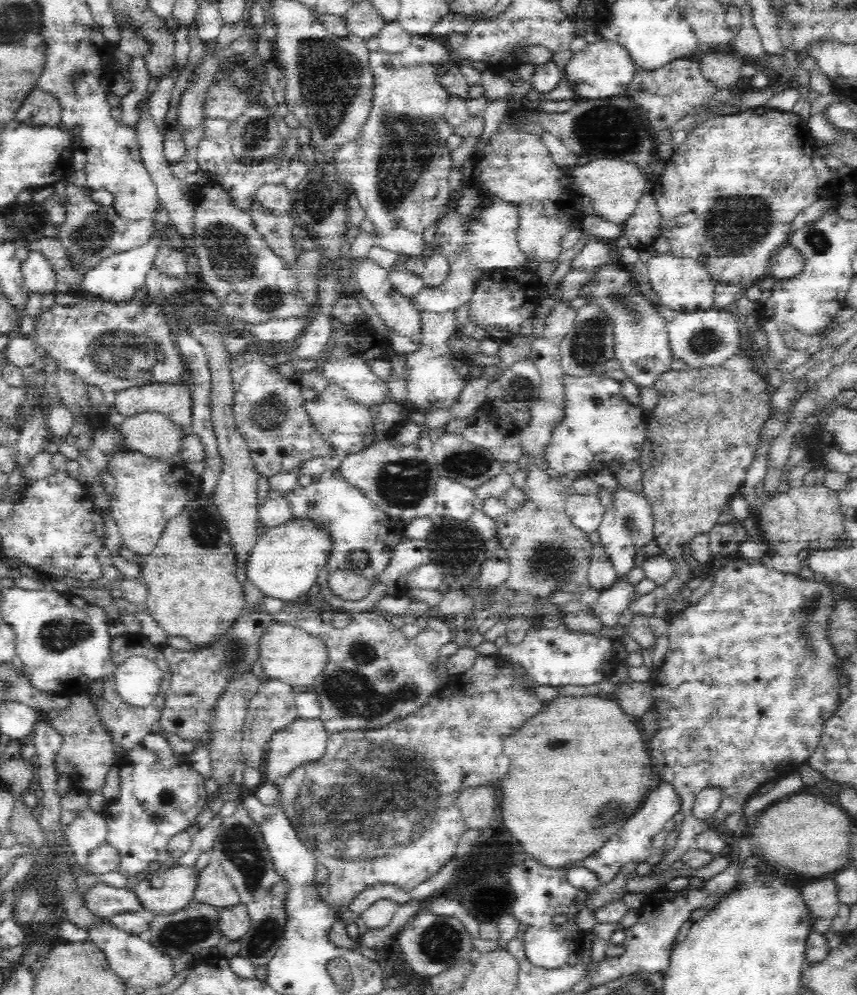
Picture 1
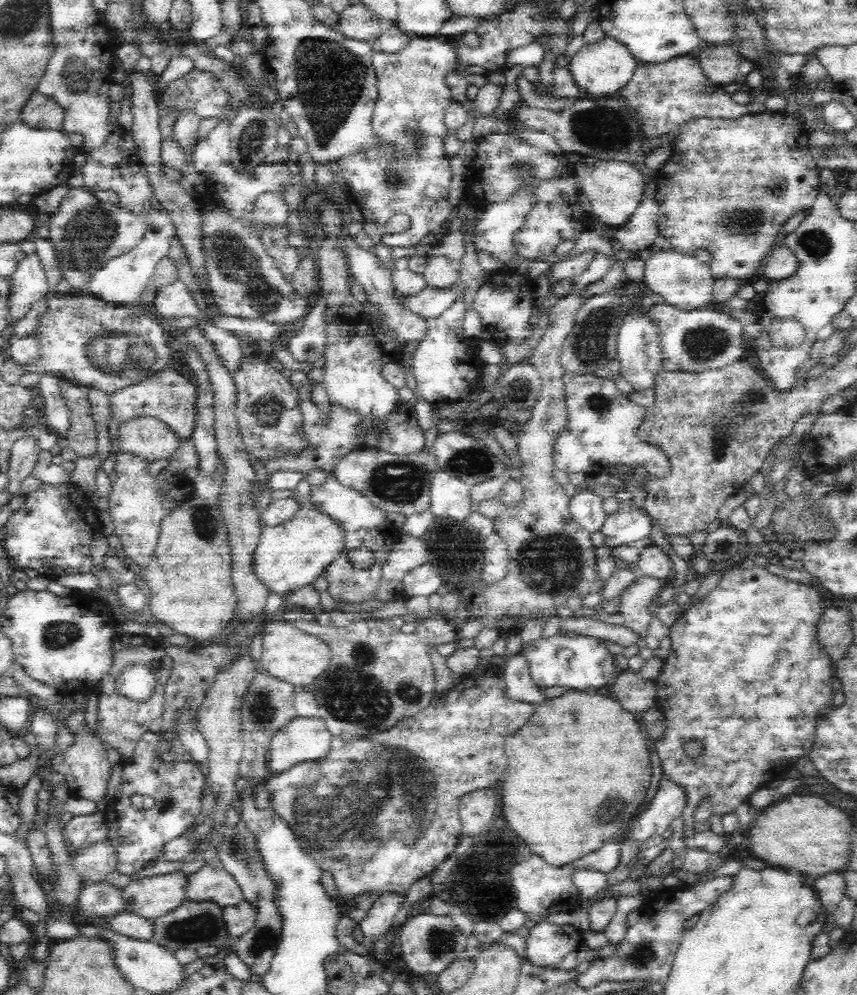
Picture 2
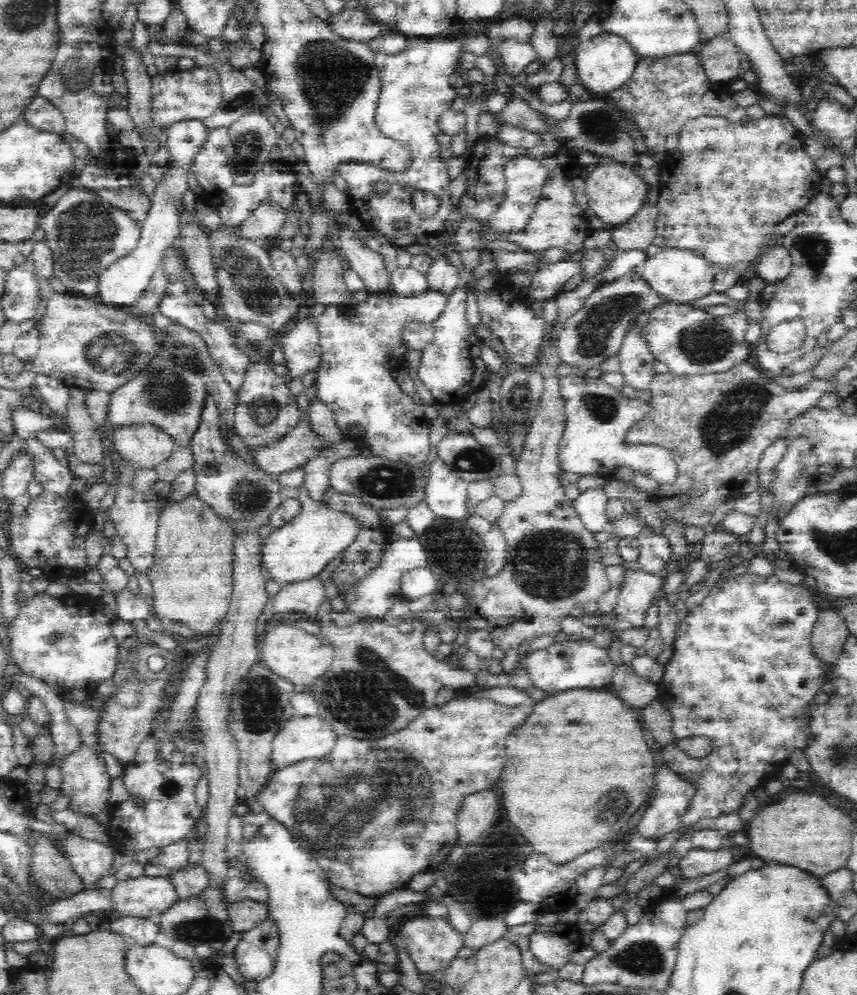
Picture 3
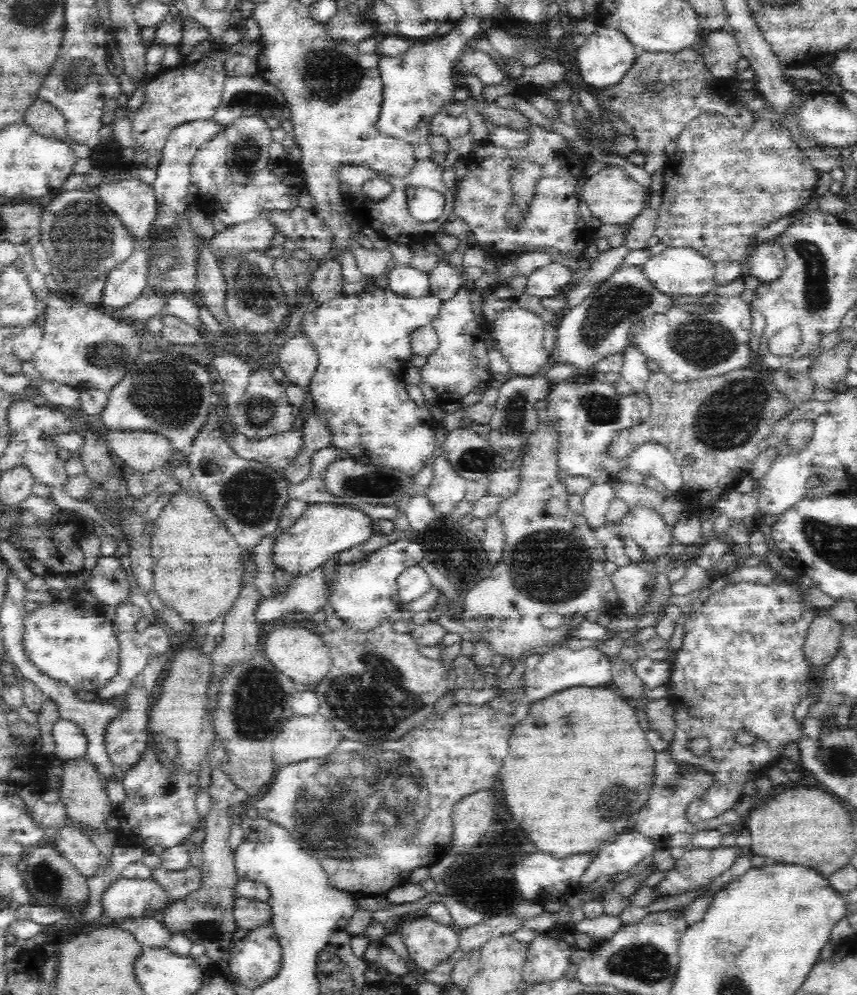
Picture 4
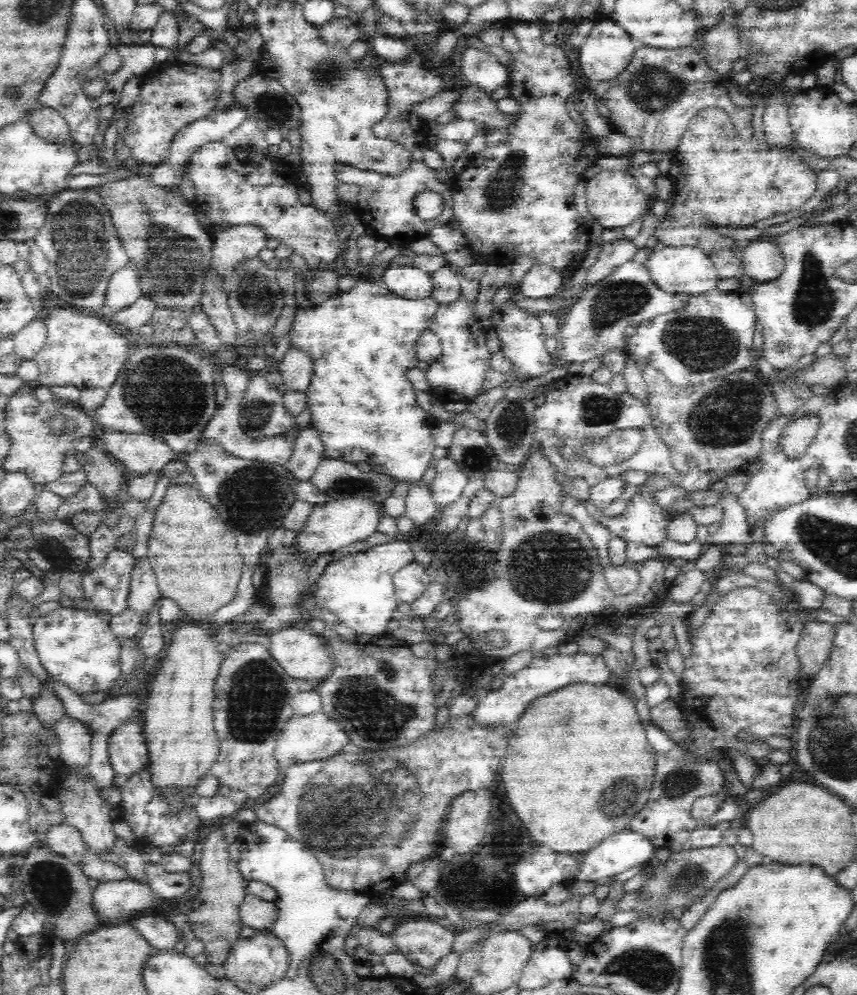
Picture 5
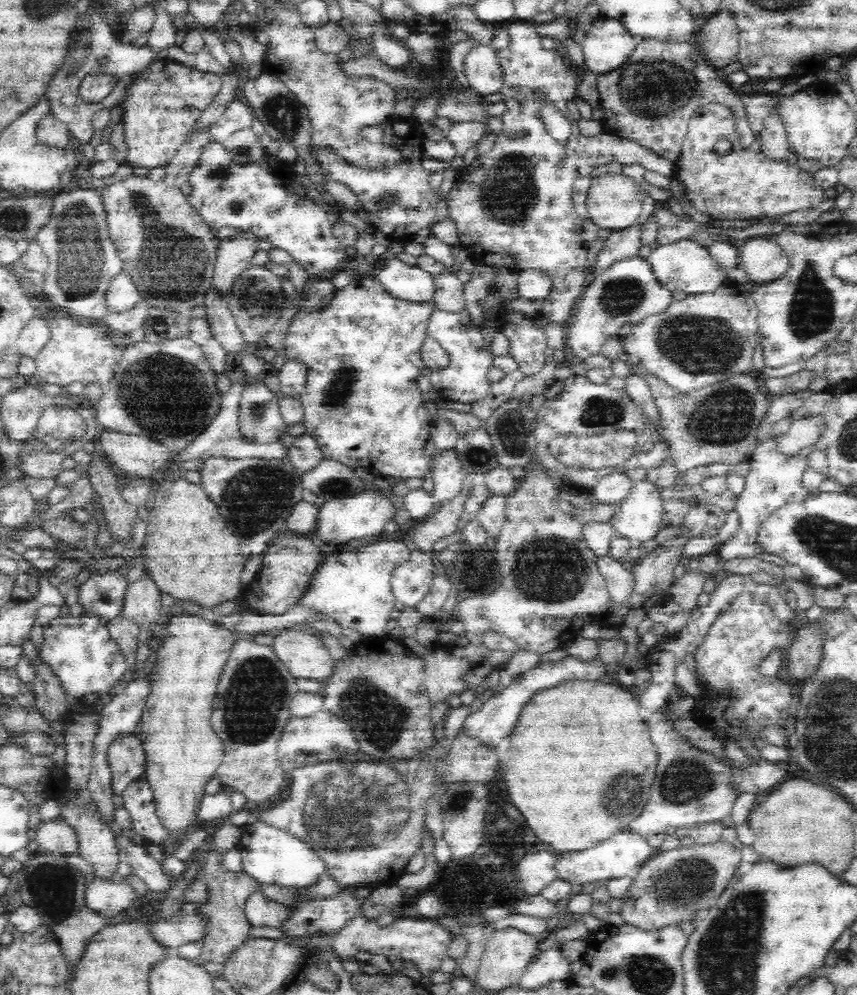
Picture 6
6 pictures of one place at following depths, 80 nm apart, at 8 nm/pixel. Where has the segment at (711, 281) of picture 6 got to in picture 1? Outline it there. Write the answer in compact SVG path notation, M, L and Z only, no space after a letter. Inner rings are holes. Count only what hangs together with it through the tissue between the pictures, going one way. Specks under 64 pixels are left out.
M657 252L647 262L647 276L652 290L658 293L661 306L684 313L713 309L715 282L703 263L697 259Z

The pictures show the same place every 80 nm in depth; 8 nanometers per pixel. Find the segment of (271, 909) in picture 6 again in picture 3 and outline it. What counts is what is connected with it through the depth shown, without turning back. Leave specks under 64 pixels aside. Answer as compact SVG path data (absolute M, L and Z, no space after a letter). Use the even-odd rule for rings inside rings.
M242 900L230 903L228 911L230 911L230 920L234 933L246 933L252 930L260 923L266 922L266 918L270 917L269 907L267 903L260 903L250 900Z

